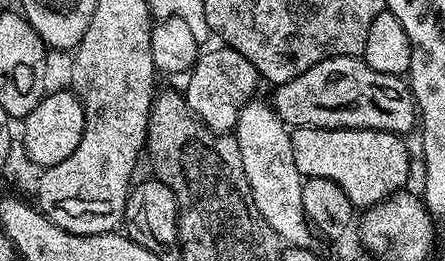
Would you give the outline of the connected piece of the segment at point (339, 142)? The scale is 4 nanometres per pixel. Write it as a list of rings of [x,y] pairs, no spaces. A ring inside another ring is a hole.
[[[306,125],[294,128],[291,133],[291,147],[295,155],[295,167],[302,178],[322,177],[331,179],[343,187],[354,207],[377,205],[391,193],[406,188],[405,180],[409,177],[409,153],[400,136],[382,129],[312,129]]]

